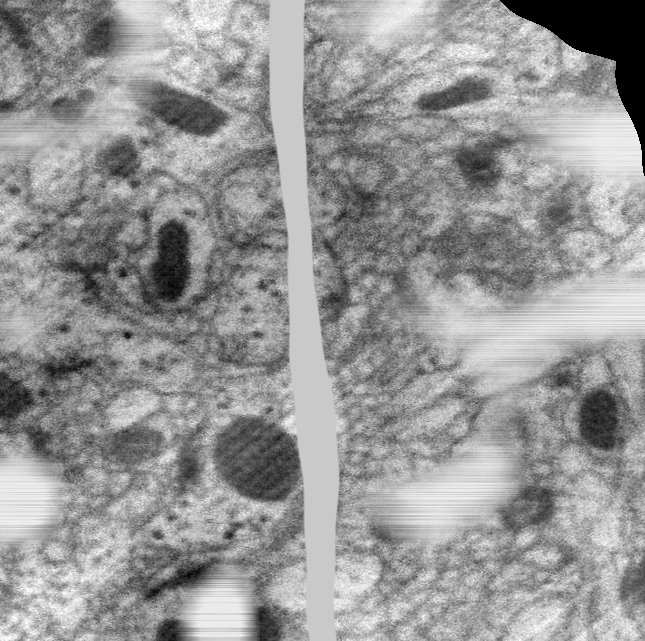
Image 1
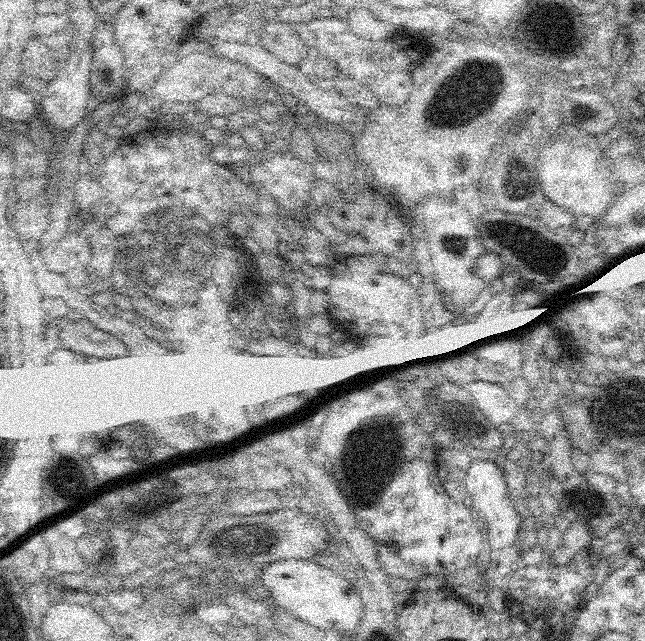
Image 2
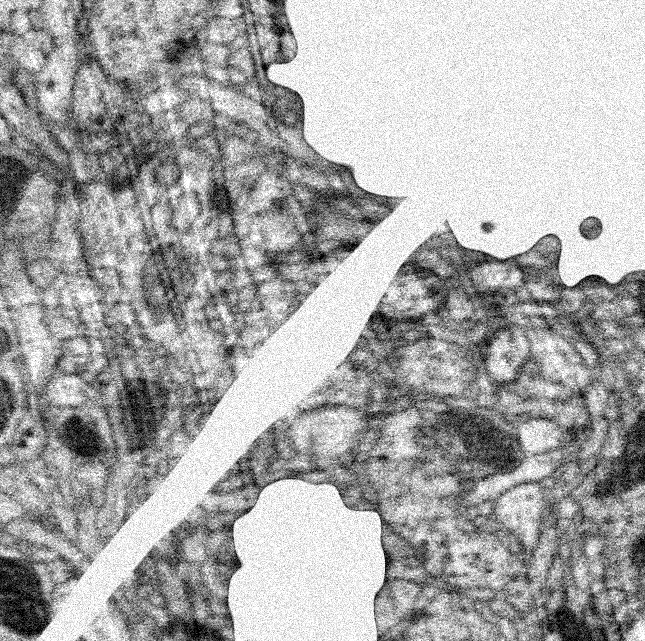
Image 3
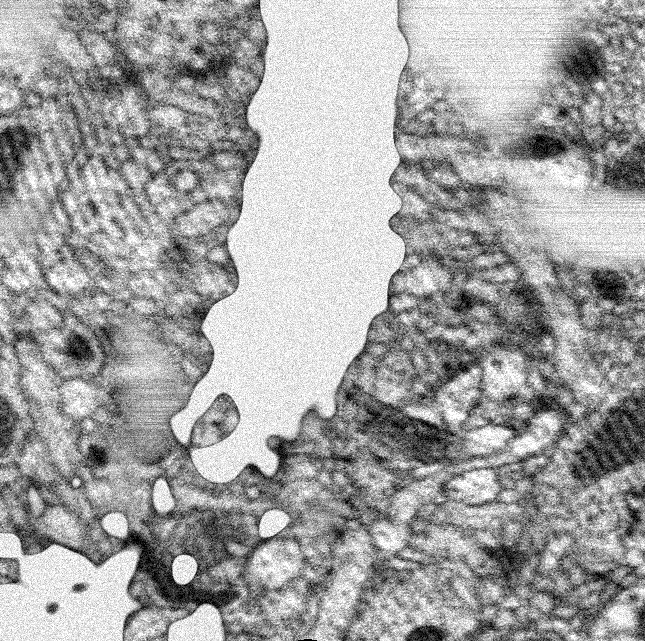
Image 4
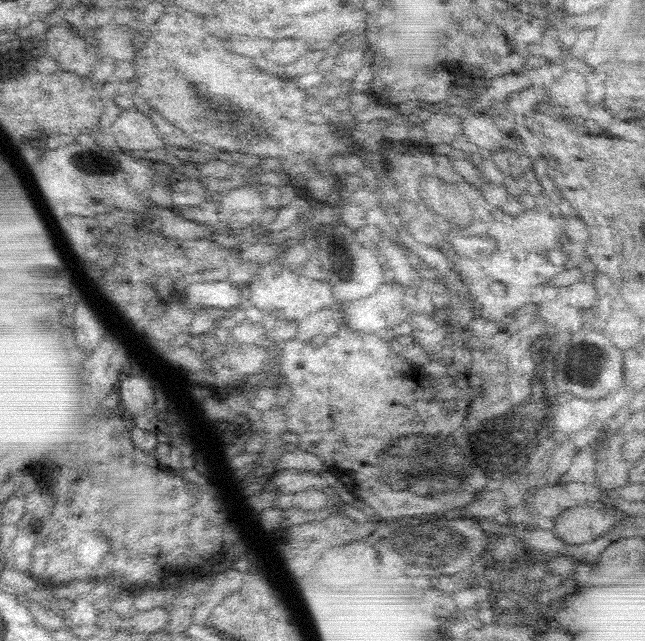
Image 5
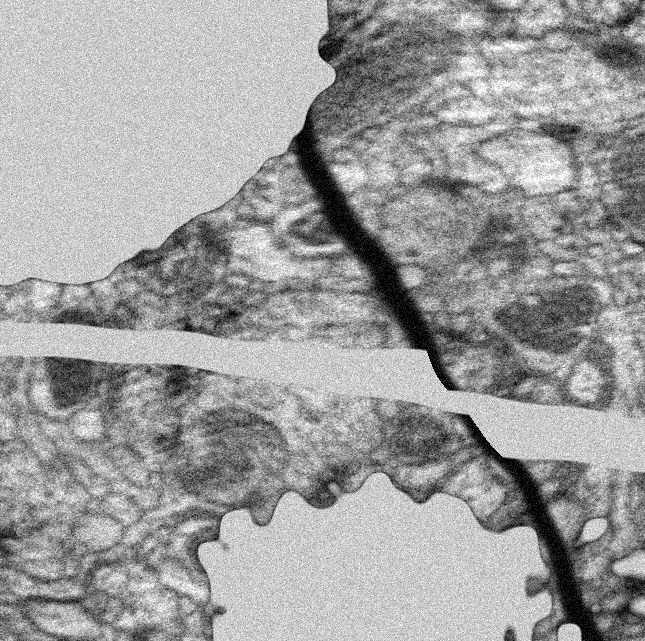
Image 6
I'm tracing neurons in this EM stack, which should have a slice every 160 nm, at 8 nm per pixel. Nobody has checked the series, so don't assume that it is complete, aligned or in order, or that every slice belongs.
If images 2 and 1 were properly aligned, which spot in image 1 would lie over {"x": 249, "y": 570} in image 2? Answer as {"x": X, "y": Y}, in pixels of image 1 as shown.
{"x": 401, "y": 562}

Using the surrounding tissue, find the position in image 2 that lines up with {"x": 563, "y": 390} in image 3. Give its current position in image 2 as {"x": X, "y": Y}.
{"x": 513, "y": 370}

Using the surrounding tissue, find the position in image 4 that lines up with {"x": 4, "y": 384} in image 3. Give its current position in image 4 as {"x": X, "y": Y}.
{"x": 8, "y": 382}

